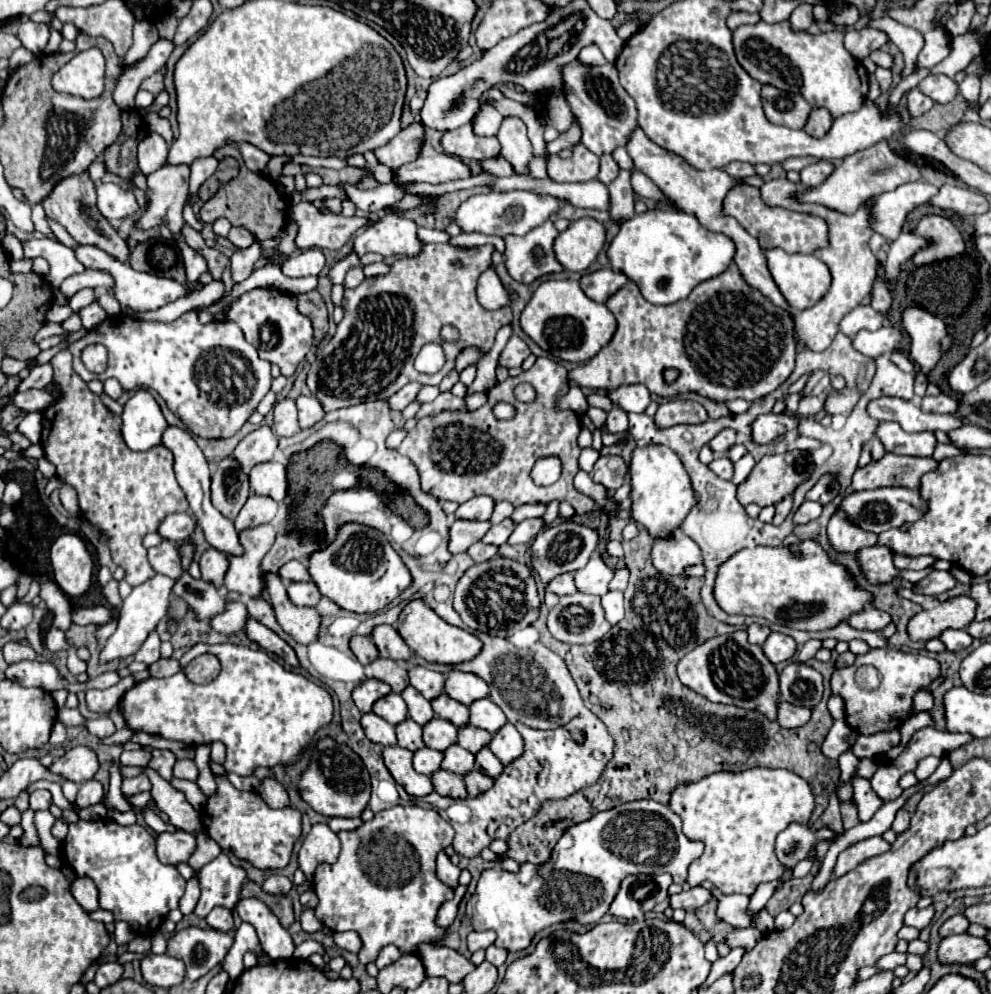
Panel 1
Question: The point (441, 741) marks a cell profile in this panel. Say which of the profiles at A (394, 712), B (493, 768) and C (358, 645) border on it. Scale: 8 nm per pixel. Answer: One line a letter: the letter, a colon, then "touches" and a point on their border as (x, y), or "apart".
A: apart
B: apart
C: apart

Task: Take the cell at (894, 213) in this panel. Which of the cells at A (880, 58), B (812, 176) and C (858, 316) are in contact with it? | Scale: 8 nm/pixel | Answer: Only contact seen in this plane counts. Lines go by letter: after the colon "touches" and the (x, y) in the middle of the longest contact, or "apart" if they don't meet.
A: apart
B: apart
C: apart

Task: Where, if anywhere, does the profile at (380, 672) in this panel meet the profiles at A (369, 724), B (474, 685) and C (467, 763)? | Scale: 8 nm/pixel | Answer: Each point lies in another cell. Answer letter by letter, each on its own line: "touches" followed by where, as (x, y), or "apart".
A: apart
B: apart
C: apart

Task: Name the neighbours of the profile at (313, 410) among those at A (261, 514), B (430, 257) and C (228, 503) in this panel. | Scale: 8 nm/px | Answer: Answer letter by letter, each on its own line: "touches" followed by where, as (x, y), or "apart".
A: apart
B: touches (319, 402)
C: apart

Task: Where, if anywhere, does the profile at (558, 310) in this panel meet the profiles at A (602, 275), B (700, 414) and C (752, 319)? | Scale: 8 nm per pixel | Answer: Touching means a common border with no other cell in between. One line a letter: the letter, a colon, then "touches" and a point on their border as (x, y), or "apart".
A: touches (587, 295)
B: apart
C: touches (611, 336)

